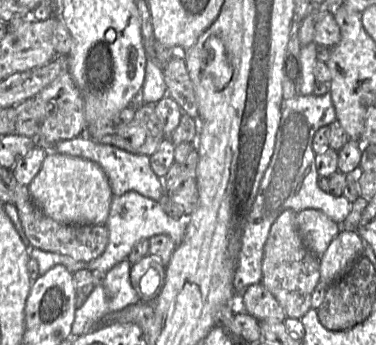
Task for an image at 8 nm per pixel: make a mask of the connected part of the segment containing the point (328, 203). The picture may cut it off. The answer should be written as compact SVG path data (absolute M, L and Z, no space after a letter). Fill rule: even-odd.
M330 92L321 96L297 95L288 100L283 99L274 152L261 180L244 231L234 276L234 287L238 294L244 292L250 285L261 282L264 247L272 224L284 210L292 209L298 213L306 209L318 209L339 224L344 222L352 210L352 203L346 197L331 195L318 185L320 176L315 165L316 154L313 150L313 139L320 127L330 126L336 119Z

